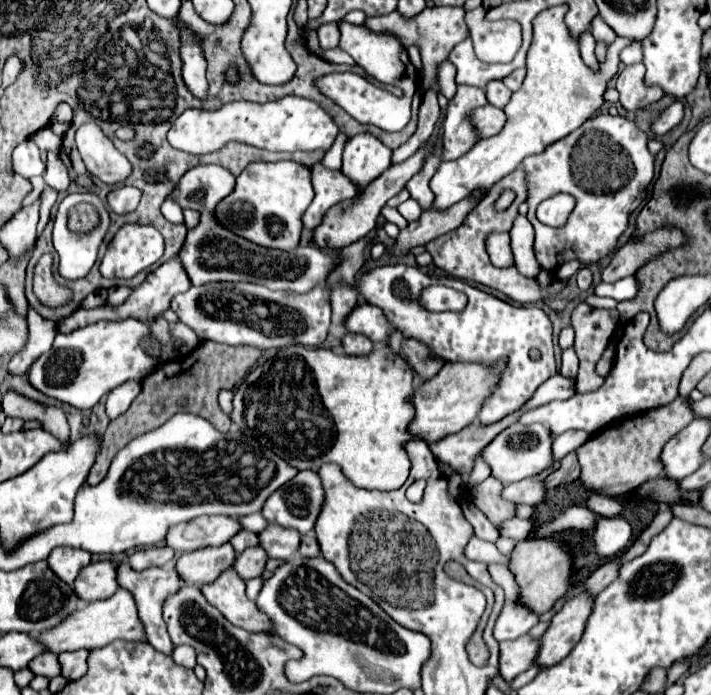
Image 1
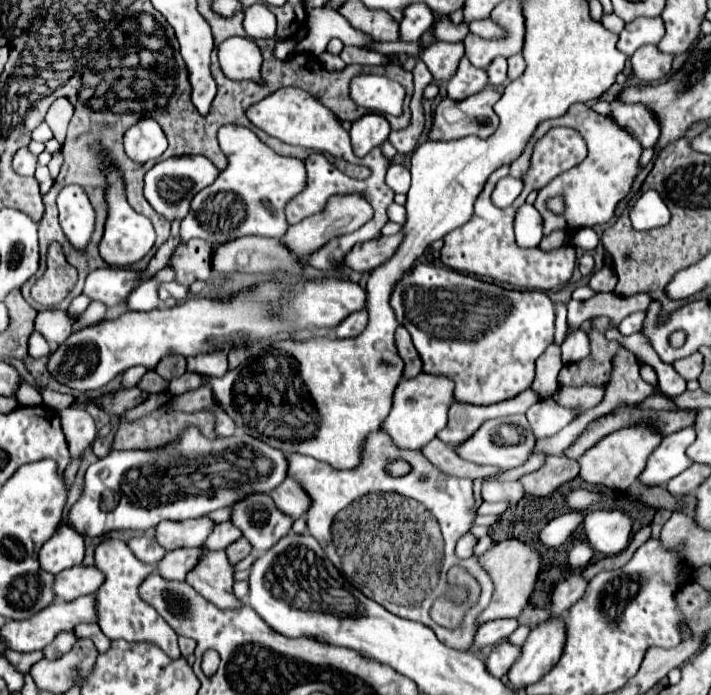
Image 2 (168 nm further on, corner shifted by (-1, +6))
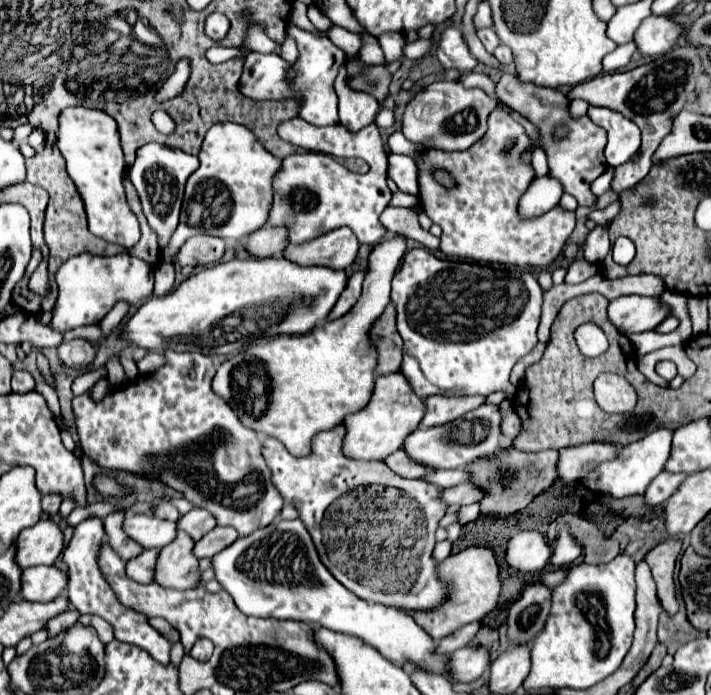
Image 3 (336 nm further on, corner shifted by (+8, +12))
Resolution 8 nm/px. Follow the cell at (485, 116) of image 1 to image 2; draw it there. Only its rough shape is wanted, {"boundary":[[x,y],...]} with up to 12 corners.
{"boundary":[[492,86],[444,98],[434,110],[430,140],[488,138],[498,128]]}

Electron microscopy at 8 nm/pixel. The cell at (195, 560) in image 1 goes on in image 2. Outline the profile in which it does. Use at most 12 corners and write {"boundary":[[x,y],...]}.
{"boundary":[[202,550],[166,552],[156,572],[166,580],[184,580]]}

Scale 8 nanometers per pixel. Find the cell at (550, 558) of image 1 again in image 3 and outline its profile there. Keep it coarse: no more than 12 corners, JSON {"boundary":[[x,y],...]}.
{"boundary":[[469,546],[439,564],[453,584],[433,612],[409,612],[435,640],[483,620],[501,596],[493,548]]}

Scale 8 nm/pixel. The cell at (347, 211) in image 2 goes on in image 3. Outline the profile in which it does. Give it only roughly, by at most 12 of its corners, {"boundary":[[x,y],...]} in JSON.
{"boundary":[[263,226],[245,240],[245,248],[261,258],[281,256],[287,230]]}

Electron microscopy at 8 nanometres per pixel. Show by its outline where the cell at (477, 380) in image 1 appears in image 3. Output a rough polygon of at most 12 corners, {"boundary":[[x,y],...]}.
{"boundary":[[401,372],[349,414],[343,452],[385,460],[425,414]]}

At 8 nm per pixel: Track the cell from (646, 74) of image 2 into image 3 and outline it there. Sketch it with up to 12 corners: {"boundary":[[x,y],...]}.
{"boundary":[[649,16],[633,42],[643,58],[669,52],[683,30],[665,16]]}

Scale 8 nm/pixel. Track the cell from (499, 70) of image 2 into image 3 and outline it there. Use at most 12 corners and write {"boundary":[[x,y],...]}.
{"boundary":[[483,28],[477,32],[489,54],[499,46],[495,30]]}

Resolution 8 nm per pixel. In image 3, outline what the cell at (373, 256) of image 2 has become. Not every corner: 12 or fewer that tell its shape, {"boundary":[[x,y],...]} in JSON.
{"boundary":[[349,228],[331,230],[305,244],[289,244],[285,258],[345,270],[359,240]]}

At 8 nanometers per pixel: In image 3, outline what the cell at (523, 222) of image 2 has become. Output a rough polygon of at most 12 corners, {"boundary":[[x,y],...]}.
{"boundary":[[549,176],[533,180],[517,206],[533,220],[559,204],[561,184]]}

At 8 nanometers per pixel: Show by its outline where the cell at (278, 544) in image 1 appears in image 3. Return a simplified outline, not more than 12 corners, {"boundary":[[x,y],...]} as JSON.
{"boundary":[[199,352],[103,402],[85,454],[157,478],[239,536],[283,508]]}

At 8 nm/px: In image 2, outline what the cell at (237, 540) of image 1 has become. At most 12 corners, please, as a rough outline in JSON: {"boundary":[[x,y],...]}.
{"boundary":[[232,522],[212,528],[204,546],[224,550],[242,532]]}

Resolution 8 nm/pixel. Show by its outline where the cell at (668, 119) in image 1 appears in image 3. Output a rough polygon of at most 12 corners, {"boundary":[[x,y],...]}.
{"boundary":[[591,106],[607,130],[607,164],[625,164],[641,146],[639,128],[619,112]]}

